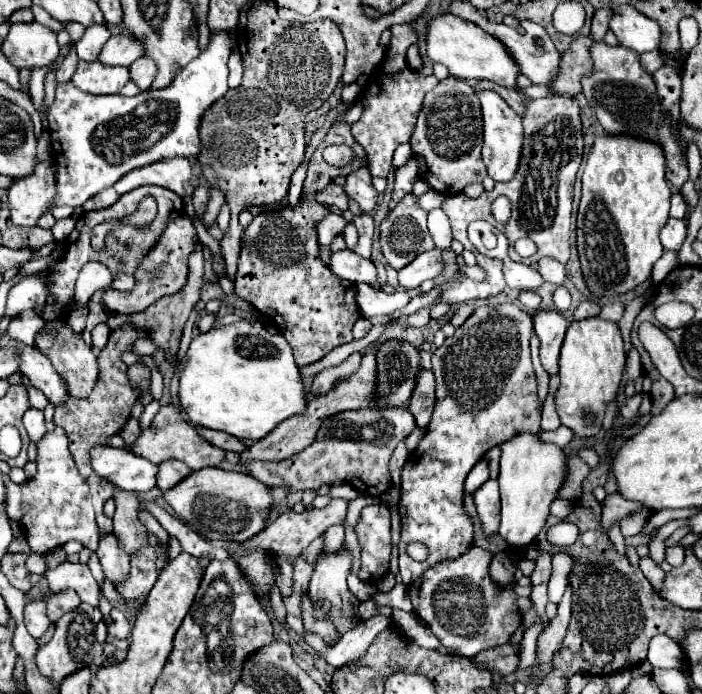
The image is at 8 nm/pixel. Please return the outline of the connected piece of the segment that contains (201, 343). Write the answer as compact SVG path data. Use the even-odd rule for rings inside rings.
M238 315L218 317L208 333L198 333L188 349L180 373L178 391L182 409L186 411L190 423L208 429L224 431L240 441L260 441L276 425L292 415L302 415L306 411L306 387L302 383L300 369L294 363L292 347L282 333L270 333L264 323L242 319Z

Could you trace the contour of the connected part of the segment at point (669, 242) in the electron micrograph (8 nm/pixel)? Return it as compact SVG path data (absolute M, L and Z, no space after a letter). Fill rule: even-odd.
M668 219L666 227L660 231L660 241L666 251L680 251L686 237L686 225L680 219Z

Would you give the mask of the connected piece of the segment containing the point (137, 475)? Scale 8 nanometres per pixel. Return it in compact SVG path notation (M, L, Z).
M96 447L90 451L90 459L92 469L120 489L146 491L146 487L156 487L158 465L128 453L128 449Z

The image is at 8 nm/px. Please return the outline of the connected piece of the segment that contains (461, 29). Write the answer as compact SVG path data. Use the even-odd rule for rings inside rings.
M442 15L430 21L428 27L428 57L434 63L444 63L450 69L450 75L466 81L488 79L502 87L516 87L516 79L520 77L520 67L512 61L512 55L496 41L496 37L484 33L478 25L464 21L456 15Z

